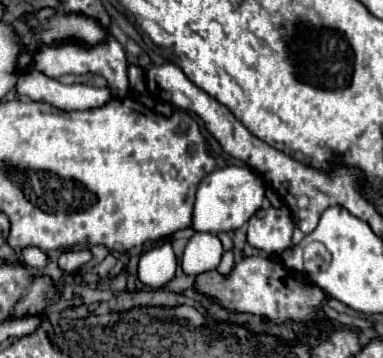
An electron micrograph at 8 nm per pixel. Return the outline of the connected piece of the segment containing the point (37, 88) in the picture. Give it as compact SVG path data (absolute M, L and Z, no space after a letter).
M35 69L23 71L17 81L19 97L27 97L31 101L43 101L63 111L73 109L93 109L101 107L111 99L111 91L89 87L89 85L63 85Z

